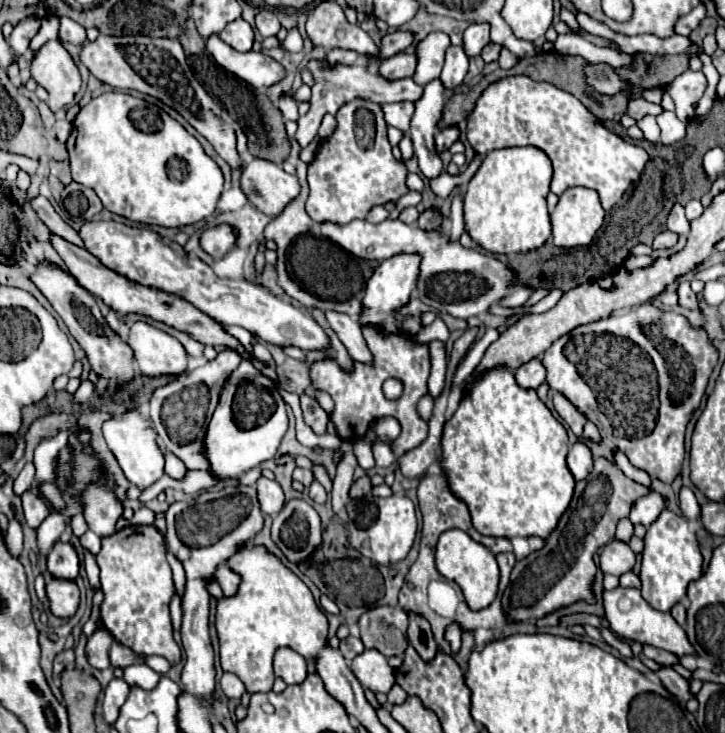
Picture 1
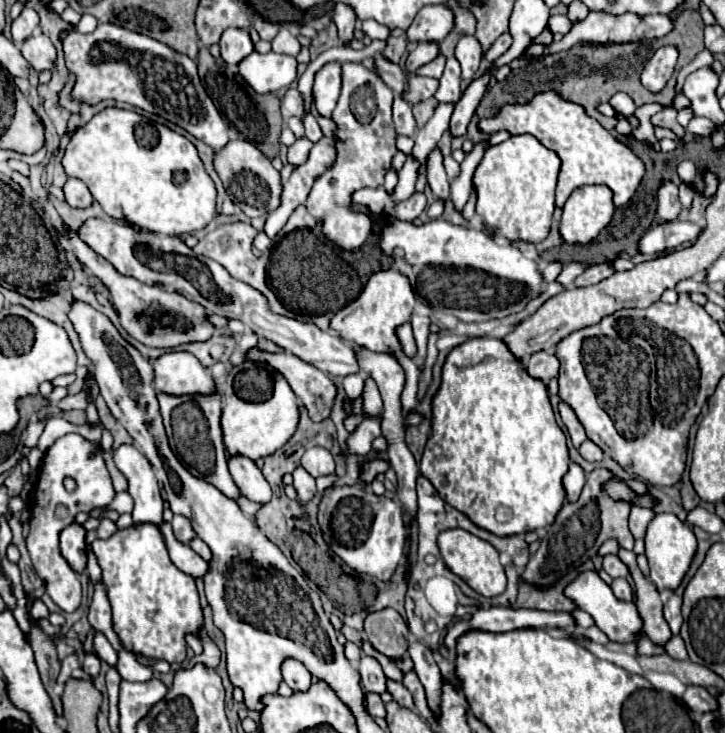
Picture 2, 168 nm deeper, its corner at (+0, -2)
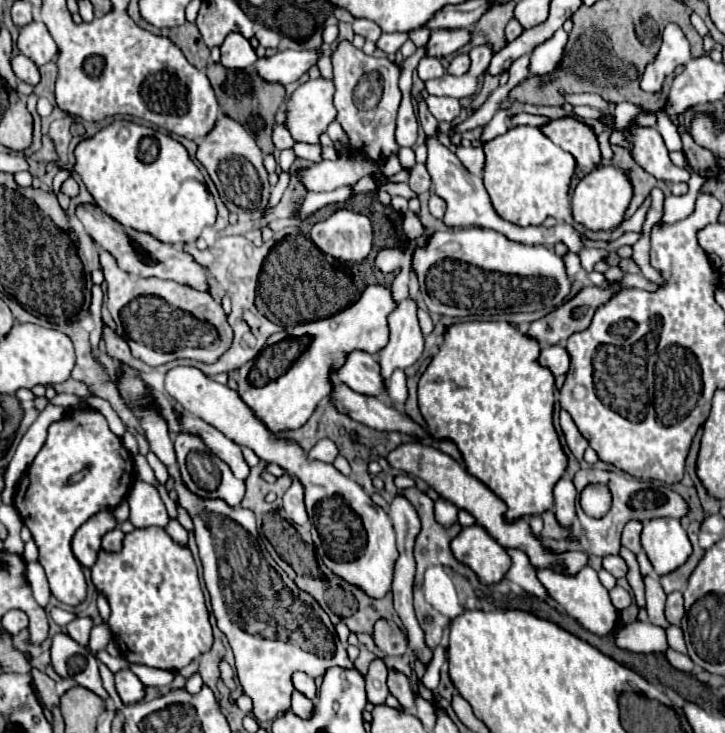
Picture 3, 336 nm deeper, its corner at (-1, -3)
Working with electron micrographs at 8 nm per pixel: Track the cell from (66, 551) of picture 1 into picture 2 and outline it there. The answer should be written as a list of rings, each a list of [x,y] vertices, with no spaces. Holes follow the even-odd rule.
[[[77,523],[65,527],[61,531],[59,547],[61,547],[61,555],[65,557],[65,561],[69,563],[69,567],[75,573],[83,573],[83,569],[87,565],[87,555],[85,555],[85,529],[81,525],[77,525]]]

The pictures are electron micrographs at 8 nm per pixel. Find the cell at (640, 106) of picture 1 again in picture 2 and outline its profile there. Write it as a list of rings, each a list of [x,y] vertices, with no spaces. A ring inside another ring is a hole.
[[[667,107],[667,109],[659,111],[659,113],[655,113],[655,115],[651,117],[651,125],[653,125],[653,127],[669,127],[669,129],[675,131],[681,139],[685,137],[685,129],[677,123],[677,109],[673,109],[673,107]]]

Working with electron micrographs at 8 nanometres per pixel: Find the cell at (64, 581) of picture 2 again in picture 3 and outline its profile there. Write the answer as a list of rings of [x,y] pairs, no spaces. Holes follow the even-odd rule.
[[[68,408],[64,418],[58,422],[52,422],[48,428],[48,438],[42,446],[42,450],[36,454],[36,458],[32,460],[32,464],[28,466],[28,470],[24,472],[24,476],[20,478],[16,492],[14,492],[14,506],[20,512],[20,516],[24,516],[24,524],[28,526],[28,530],[32,532],[32,538],[38,546],[38,562],[44,566],[48,582],[50,582],[50,590],[52,594],[68,606],[78,606],[84,598],[86,598],[86,578],[84,578],[84,570],[82,564],[76,560],[74,552],[72,552],[72,536],[74,532],[94,514],[98,514],[100,510],[112,510],[114,506],[118,506],[130,492],[132,484],[136,482],[136,470],[134,470],[134,462],[130,452],[124,448],[122,438],[116,436],[106,418],[94,410],[94,408]],[[88,468],[88,474],[68,486],[68,478],[76,472],[82,472]]]

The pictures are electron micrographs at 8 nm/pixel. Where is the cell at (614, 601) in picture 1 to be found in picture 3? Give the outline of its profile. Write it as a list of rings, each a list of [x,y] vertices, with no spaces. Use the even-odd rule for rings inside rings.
[[[586,566],[578,572],[578,578],[566,578],[554,570],[538,570],[536,572],[540,584],[546,588],[546,594],[574,620],[578,620],[586,630],[590,630],[592,634],[598,636],[606,636],[608,632],[614,630],[614,626],[618,624],[618,610],[614,610],[610,598],[608,598],[608,590],[600,584],[598,574]]]

